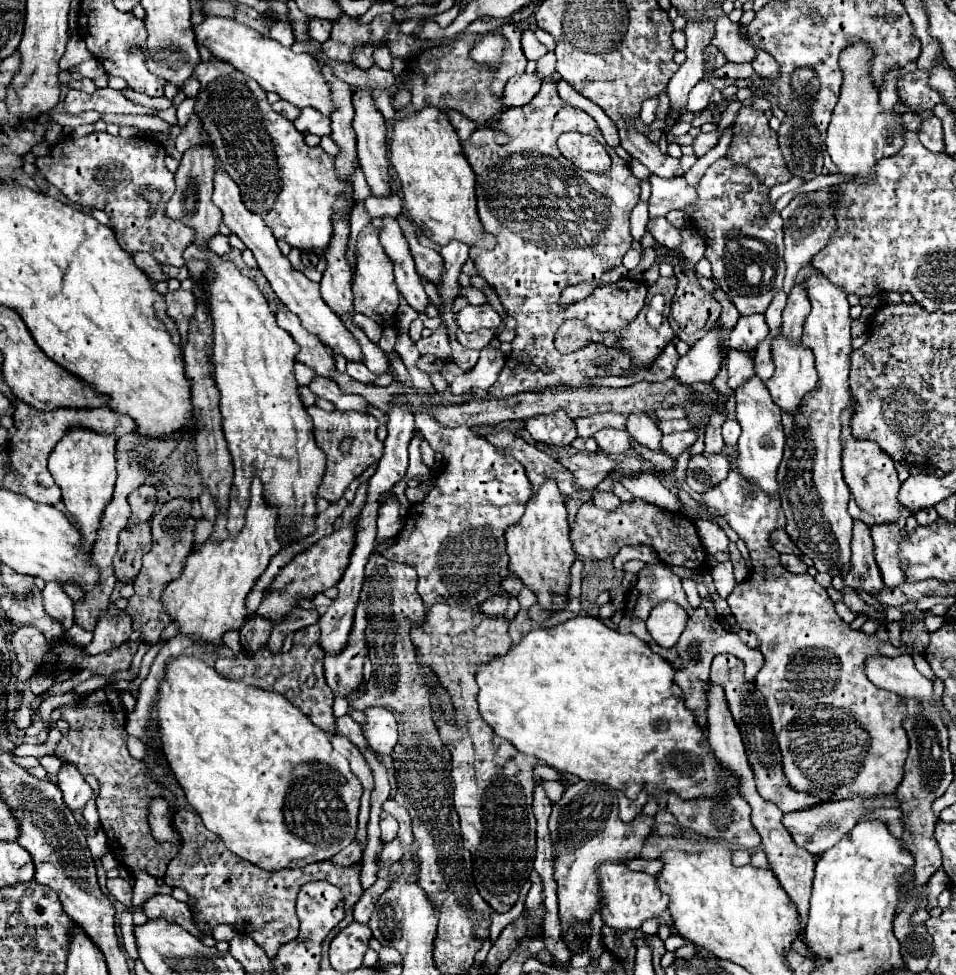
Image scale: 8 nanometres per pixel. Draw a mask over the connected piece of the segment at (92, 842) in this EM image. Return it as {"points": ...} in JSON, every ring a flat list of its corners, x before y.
{"points":[[79,826,84,832,87,841,87,847,91,852,93,858,101,858,102,856,104,856,109,849,108,839,104,831,98,831,96,833,97,835,91,836,88,834,87,829,84,826]]}

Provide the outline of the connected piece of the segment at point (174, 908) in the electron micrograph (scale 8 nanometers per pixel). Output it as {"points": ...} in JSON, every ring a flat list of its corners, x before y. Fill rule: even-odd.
{"points":[[154,895,142,905,142,909,144,909,146,917,150,917,150,919,164,917,172,923,182,925,186,931,190,931,198,939,204,939,204,935,206,935,202,929,196,927,196,921,194,921,188,905,182,901,176,901,172,895]]}

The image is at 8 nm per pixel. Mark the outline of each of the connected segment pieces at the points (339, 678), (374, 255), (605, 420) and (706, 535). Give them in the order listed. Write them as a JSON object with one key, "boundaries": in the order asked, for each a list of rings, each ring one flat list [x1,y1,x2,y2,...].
{"boundaries":[[[360,603,356,607,352,631,348,635,348,645,344,647,344,651,324,657,324,677,336,695,346,697,348,693,356,691,362,683,364,659,368,653,368,649,366,649,368,643,366,643,366,635,364,635,366,625,368,625,366,607]],[[368,223,356,239,356,277,354,277,352,289,354,289,354,309,358,313,374,319,378,325,386,327,386,323,396,321,400,293,394,283,392,263,388,261,378,235,380,235,380,229,376,229,372,223]],[[600,413,600,415,590,415,590,417,580,417,574,419,578,437,592,437,596,431,612,427,612,429,624,429,626,427,626,417,616,415,616,413]],[[696,521,696,527,708,555,714,555,718,551,728,551,730,541,726,533,718,525,714,525,714,521]]]}

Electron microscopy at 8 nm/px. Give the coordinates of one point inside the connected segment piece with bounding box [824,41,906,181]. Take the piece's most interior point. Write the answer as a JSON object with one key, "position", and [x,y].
{"position":[861,132]}

